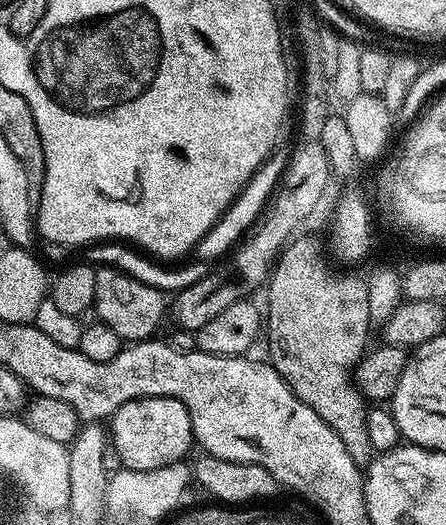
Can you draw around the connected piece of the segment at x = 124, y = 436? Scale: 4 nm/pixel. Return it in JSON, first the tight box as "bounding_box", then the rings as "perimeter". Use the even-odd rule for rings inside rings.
{"bounding_box":[111,399,195,469],"perimeter":[[[132,399],[111,417],[111,445],[126,468],[163,469],[182,462],[186,458],[184,455],[195,447],[193,422],[187,409],[177,399]]]}

